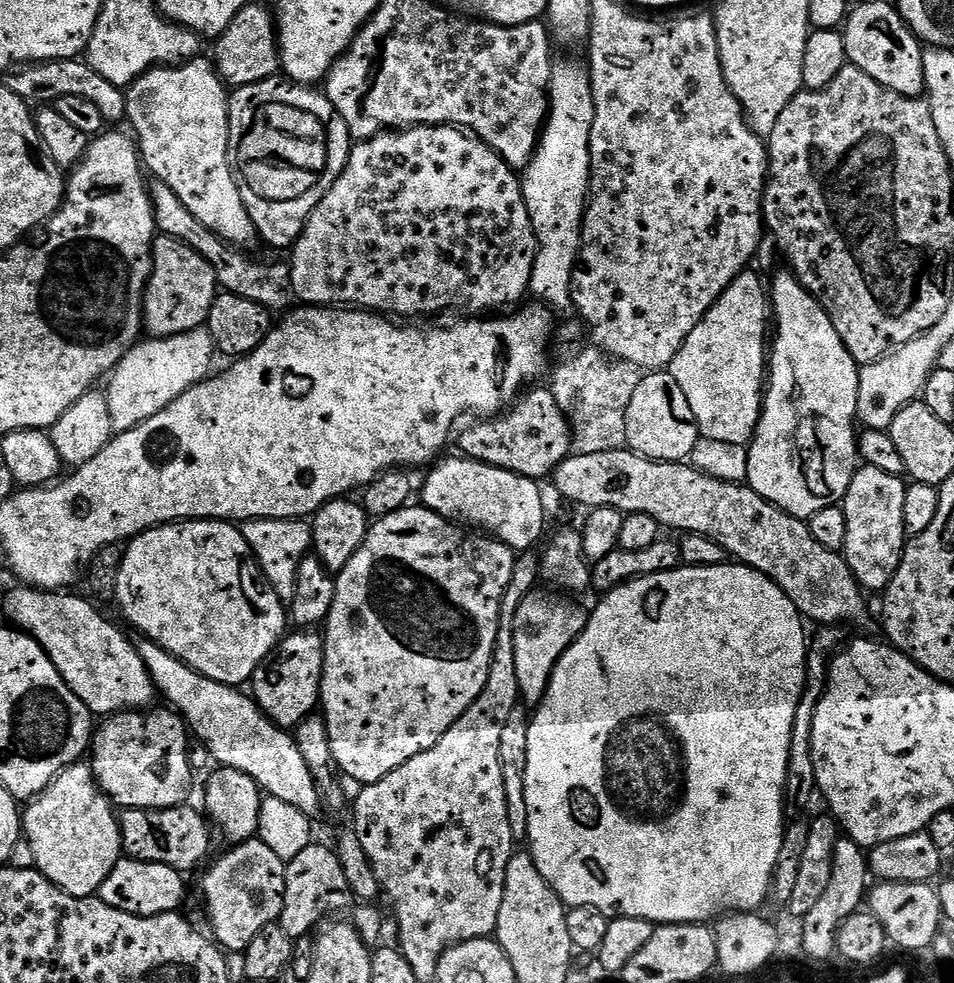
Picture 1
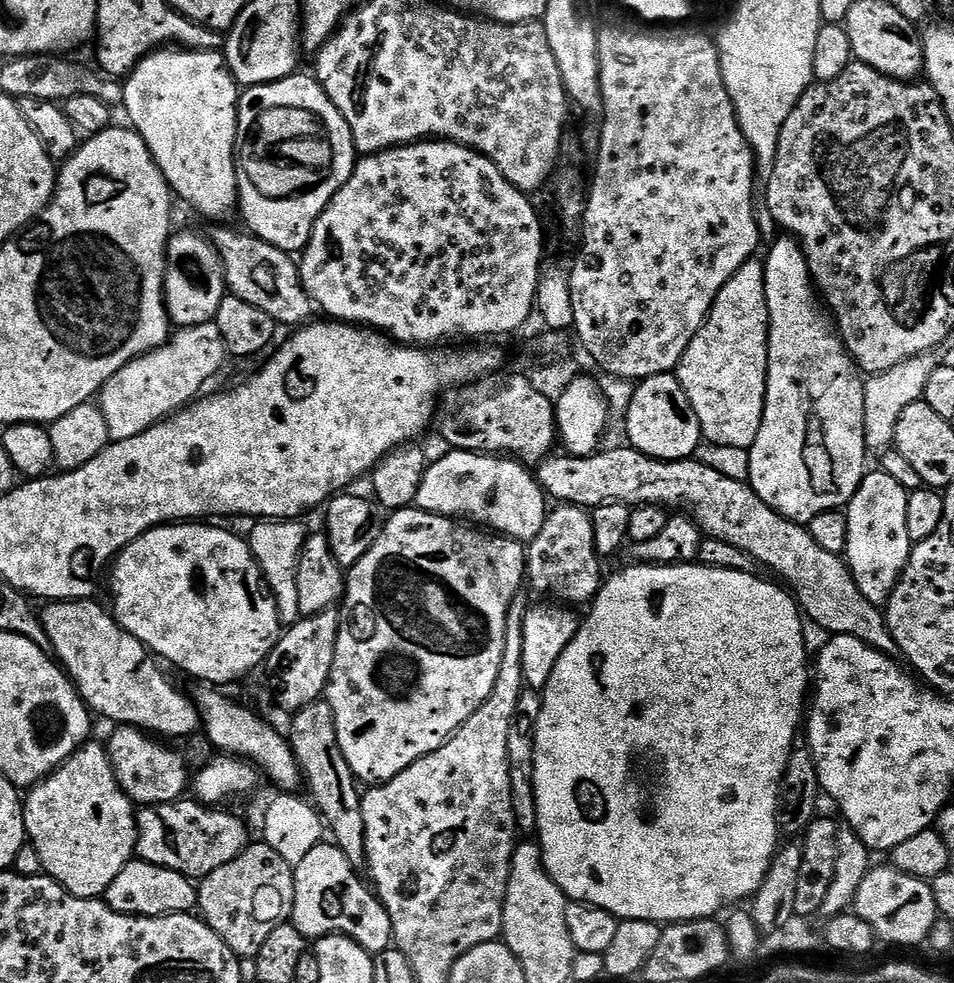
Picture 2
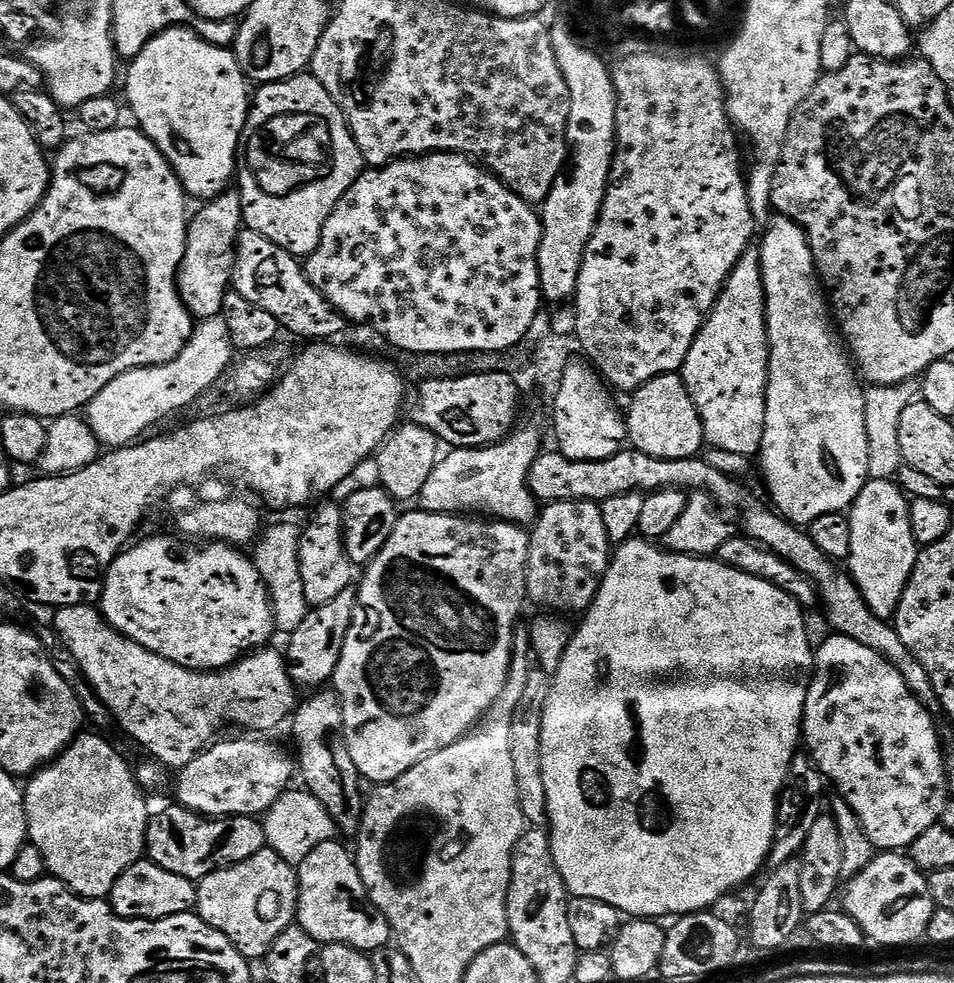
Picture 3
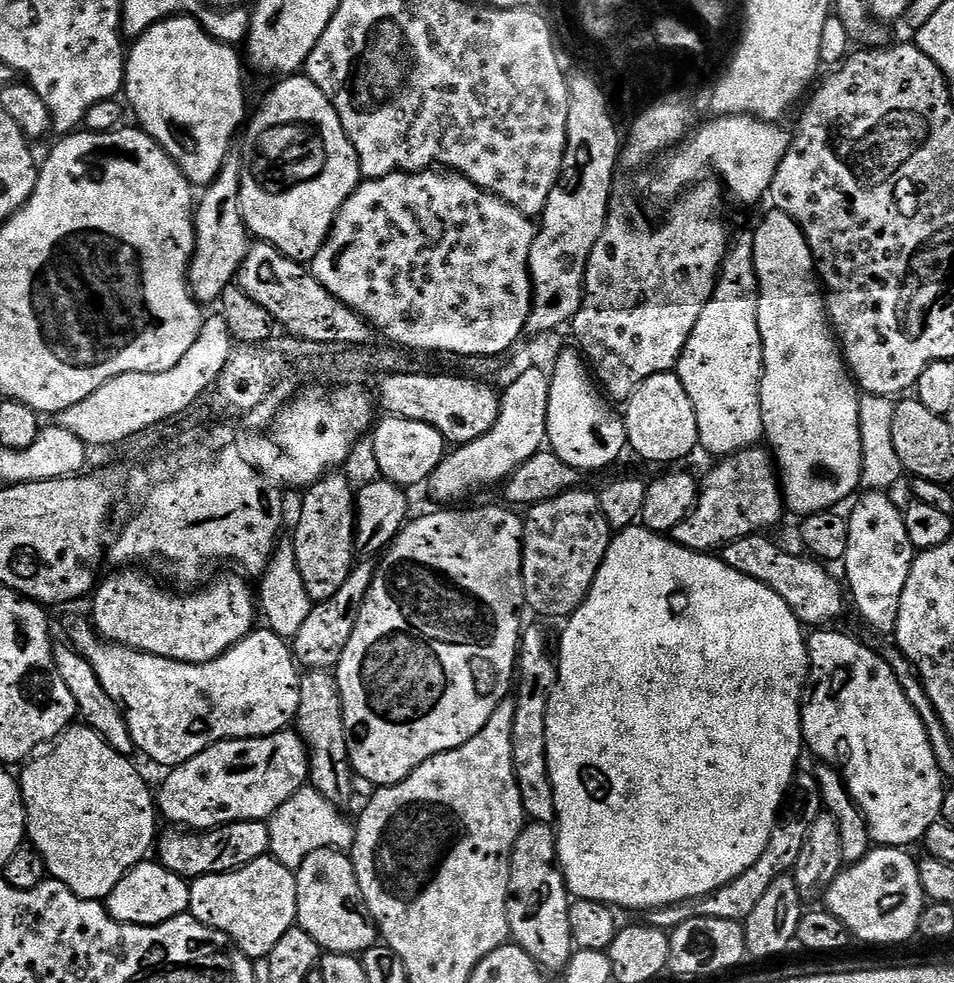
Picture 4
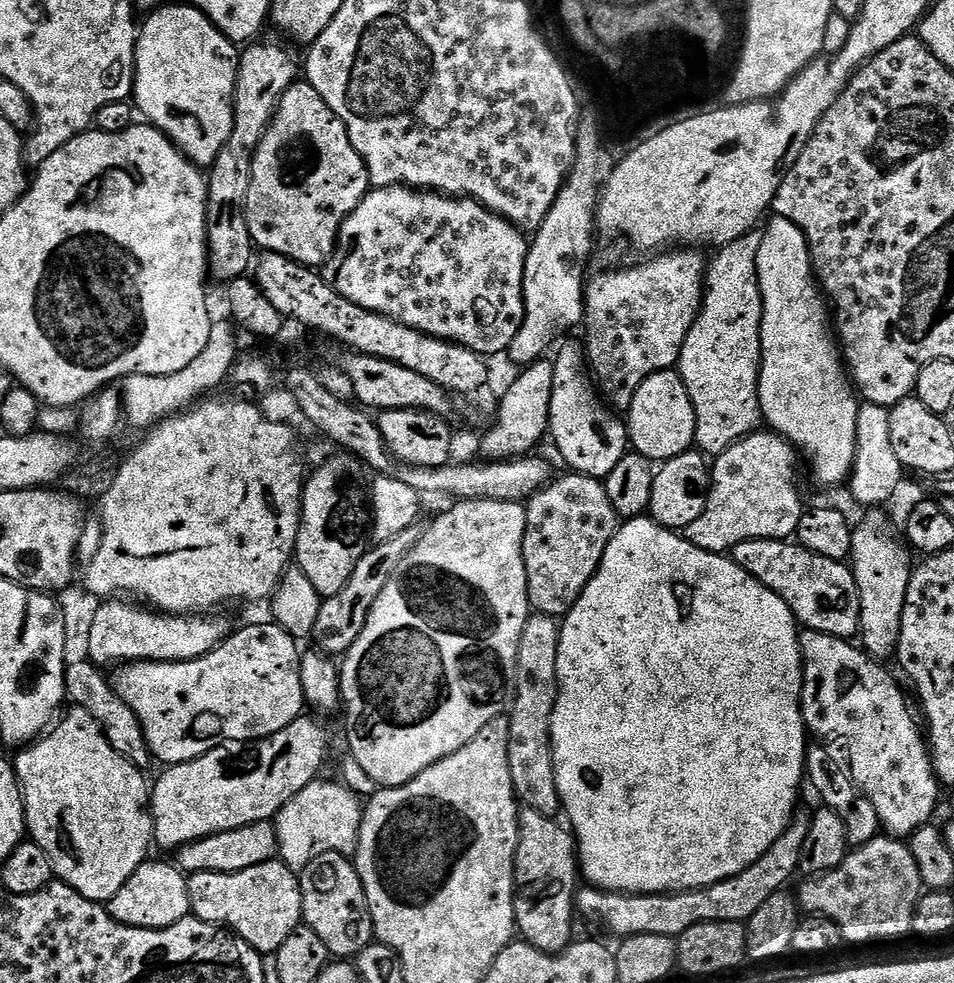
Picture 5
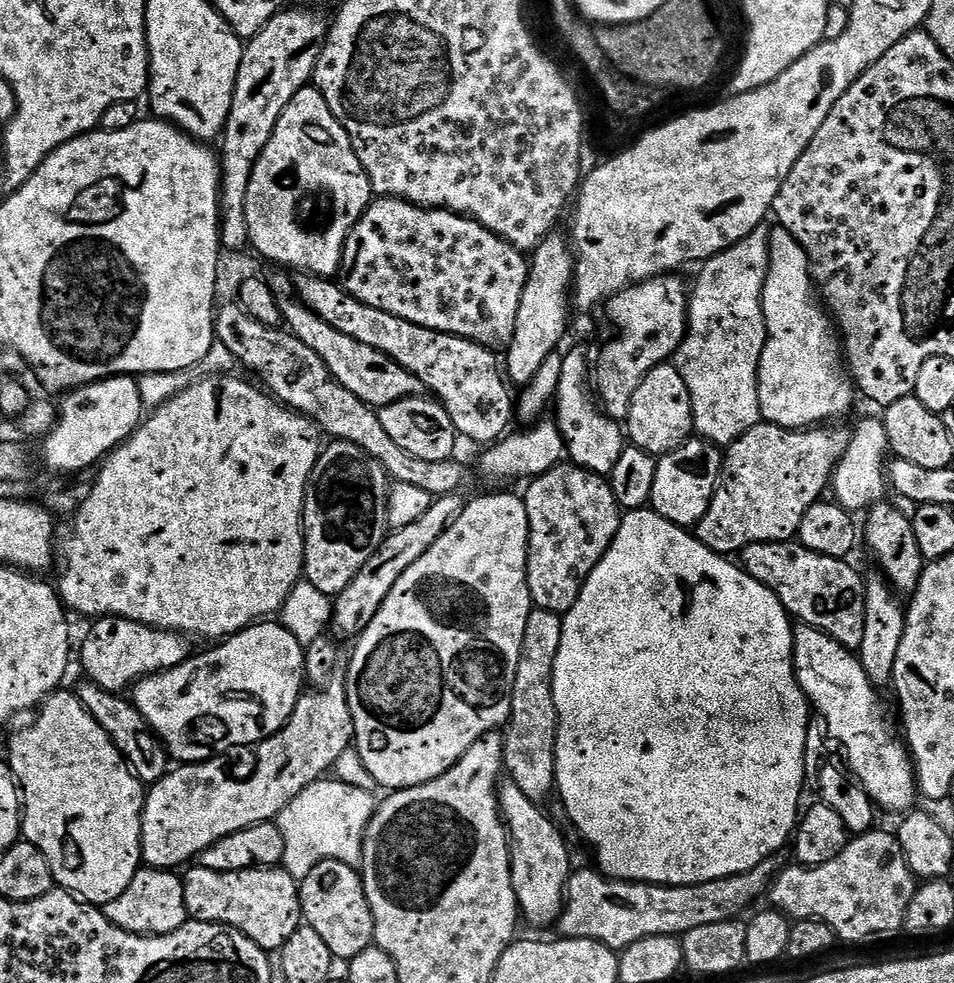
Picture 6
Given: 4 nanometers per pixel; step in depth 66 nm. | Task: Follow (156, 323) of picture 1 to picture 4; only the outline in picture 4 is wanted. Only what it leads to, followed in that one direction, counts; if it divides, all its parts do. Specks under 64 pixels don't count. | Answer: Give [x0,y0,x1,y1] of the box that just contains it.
[188,154,250,305]

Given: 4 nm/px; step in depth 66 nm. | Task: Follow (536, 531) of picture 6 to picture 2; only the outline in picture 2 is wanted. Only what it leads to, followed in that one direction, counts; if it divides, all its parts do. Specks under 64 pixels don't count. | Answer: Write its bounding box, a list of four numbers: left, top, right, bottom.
[526,504,602,606]

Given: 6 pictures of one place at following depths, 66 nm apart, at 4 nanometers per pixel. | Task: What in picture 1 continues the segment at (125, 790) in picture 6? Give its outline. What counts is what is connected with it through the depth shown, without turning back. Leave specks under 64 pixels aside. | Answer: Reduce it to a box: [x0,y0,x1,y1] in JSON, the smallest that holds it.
[22,762,124,896]

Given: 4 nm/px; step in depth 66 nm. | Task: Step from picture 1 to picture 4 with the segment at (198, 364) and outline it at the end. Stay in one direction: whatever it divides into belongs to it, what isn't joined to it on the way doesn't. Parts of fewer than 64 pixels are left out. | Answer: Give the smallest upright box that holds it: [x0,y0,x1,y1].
[58,315,234,446]

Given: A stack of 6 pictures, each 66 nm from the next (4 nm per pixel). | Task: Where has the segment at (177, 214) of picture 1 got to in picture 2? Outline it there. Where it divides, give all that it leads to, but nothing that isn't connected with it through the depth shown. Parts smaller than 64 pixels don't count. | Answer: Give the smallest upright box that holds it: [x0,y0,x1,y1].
[214,228,313,326]

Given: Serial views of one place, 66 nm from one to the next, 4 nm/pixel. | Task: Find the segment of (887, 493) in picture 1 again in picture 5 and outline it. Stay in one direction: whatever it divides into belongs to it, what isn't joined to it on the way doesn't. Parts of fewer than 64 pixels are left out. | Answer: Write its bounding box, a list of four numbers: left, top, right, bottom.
[850,510,914,662]

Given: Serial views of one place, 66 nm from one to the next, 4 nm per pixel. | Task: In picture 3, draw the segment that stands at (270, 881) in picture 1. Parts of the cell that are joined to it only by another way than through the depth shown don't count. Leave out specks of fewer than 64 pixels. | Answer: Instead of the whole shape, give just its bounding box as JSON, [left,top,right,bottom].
[194,846,297,961]

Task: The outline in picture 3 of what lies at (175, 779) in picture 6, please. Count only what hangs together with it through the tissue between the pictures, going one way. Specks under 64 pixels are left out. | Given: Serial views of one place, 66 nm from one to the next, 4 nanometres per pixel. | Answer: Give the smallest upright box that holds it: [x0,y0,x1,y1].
[176,738,294,818]

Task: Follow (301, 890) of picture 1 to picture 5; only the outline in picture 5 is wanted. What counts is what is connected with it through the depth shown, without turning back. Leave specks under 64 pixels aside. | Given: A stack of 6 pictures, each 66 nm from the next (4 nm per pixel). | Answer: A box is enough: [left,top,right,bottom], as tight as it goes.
[299,852,374,958]

